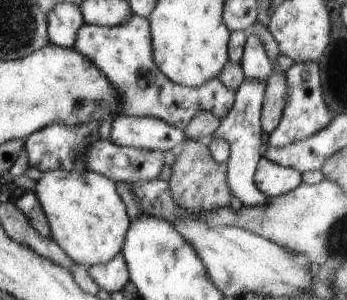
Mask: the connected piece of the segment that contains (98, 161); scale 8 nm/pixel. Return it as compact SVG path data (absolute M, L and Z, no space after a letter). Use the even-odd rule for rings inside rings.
M111 140L93 141L85 153L87 171L103 175L114 182L145 183L157 179L165 165L162 151L149 151L115 145Z

